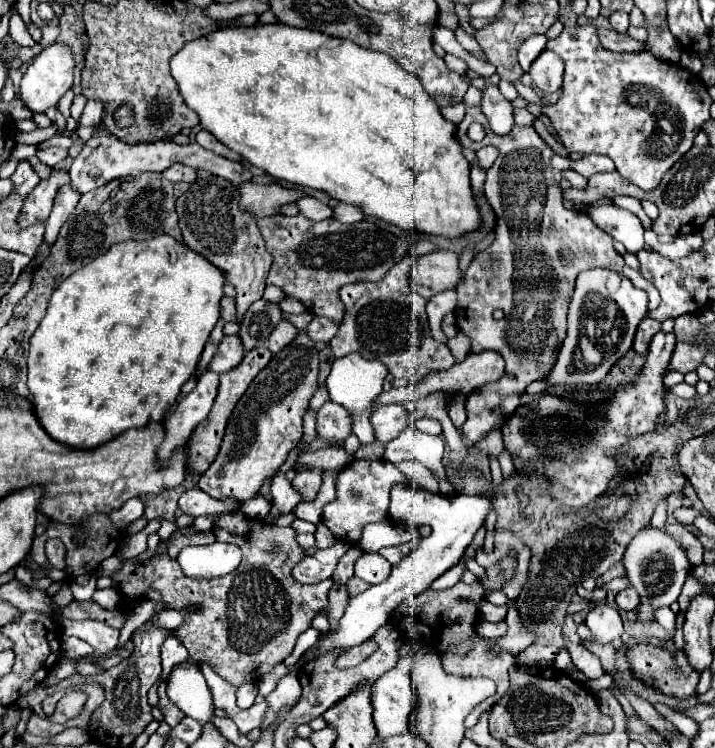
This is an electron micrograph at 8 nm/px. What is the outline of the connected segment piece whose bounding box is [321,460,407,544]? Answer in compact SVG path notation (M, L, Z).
M353 460L349 466L337 472L335 478L335 492L337 498L323 506L321 522L343 542L357 544L361 538L361 530L369 522L379 522L387 518L387 506L389 506L389 492L391 486L397 482L405 482L407 476L397 470L387 460Z

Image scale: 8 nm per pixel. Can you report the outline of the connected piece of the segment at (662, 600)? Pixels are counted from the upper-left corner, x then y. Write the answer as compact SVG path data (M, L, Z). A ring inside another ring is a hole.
M645 526L641 528L635 538L627 544L625 554L623 554L623 566L629 566L629 576L637 578L633 580L637 592L641 594L641 602L639 602L639 624L651 624L653 620L653 608L659 606L669 606L673 602L677 602L679 594L681 594L681 586L685 584L685 578L691 570L685 546L673 538L671 534L667 534L663 528L653 528L653 526ZM637 564L637 574L631 572L635 570Z

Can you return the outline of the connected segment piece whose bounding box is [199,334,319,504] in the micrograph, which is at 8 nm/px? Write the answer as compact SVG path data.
M297 334L283 352L271 358L231 412L219 454L199 478L203 492L215 500L235 500L239 504L257 496L261 484L277 474L289 450L303 436L303 414L317 390L317 372L319 360L305 334Z

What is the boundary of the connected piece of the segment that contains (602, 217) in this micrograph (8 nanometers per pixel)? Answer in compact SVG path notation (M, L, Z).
M593 204L589 216L599 228L603 228L603 232L619 240L627 248L627 252L637 254L639 250L643 250L643 226L635 214L613 204Z

